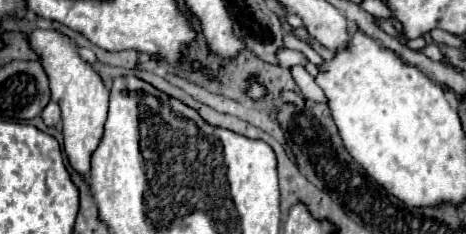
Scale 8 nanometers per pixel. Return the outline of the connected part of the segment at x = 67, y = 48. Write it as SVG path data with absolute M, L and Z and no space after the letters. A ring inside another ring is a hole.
M27 18L17 20L17 26L29 34L29 44L41 56L41 64L47 70L51 98L57 98L57 104L61 106L63 138L65 138L63 144L69 164L85 178L85 182L89 182L91 156L103 138L103 126L107 120L109 90L105 88L101 76L87 62L79 58L75 42L71 42L67 36L53 30L41 30L35 26L35 22Z

